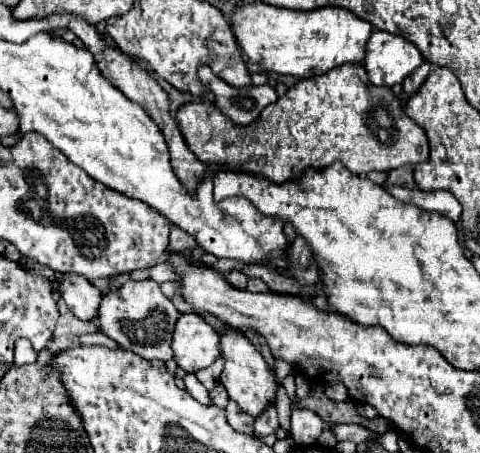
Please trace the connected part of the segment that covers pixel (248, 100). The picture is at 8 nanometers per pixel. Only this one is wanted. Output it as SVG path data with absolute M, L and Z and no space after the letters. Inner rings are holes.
M210 66L200 68L200 80L216 94L216 106L238 126L246 126L260 118L260 112L278 100L272 86L242 86L234 88L222 78L214 76Z

